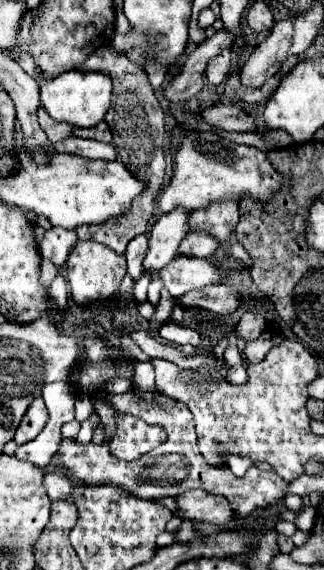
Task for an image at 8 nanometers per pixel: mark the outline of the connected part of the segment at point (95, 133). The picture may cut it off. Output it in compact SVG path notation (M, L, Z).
M101 120L101 124L97 124L93 128L73 128L73 134L79 138L93 138L93 140L101 140L101 142L111 142L111 130L105 120Z

